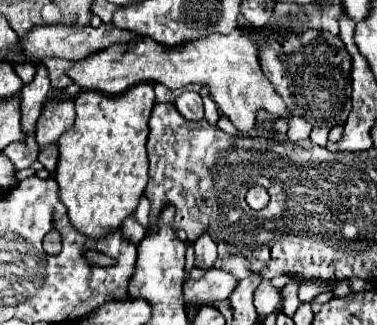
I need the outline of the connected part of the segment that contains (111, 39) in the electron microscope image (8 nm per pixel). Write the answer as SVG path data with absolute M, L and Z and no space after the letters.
M103 23L99 29L95 29L91 25L87 25L87 27L41 25L41 27L33 27L29 31L29 35L25 37L25 41L21 41L21 45L25 51L25 61L31 61L31 63L41 63L45 57L63 57L63 59L79 61L79 59L85 59L91 51L107 49L113 43L129 43L129 41L135 41L137 37L139 35L135 35L131 31L117 29L113 23Z

